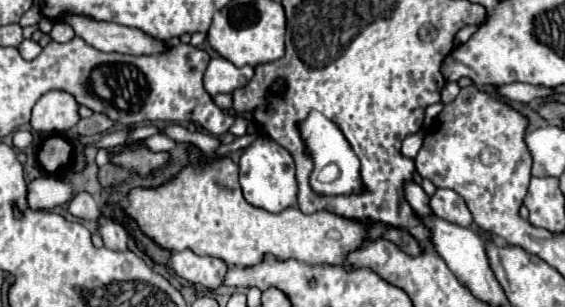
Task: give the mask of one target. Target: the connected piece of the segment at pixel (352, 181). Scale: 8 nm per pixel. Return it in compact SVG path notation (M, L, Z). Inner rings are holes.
M311 111L309 117L307 117L307 121L303 121L303 123L299 125L299 129L301 129L303 141L307 143L307 151L311 153L311 157L313 157L313 161L315 161L315 169L313 169L313 173L311 173L311 187L313 187L313 191L323 193L323 195L341 195L341 193L347 195L347 193L357 193L357 191L361 191L359 159L355 157L351 145L347 143L347 139L345 139L343 133L339 131L339 127L337 127L333 121L329 121L327 117L323 117L319 111ZM329 163L335 163L335 165L339 167L339 177L337 177L335 181L331 181L331 183L323 183L323 181L319 181L317 177L319 177L321 169L327 167Z

